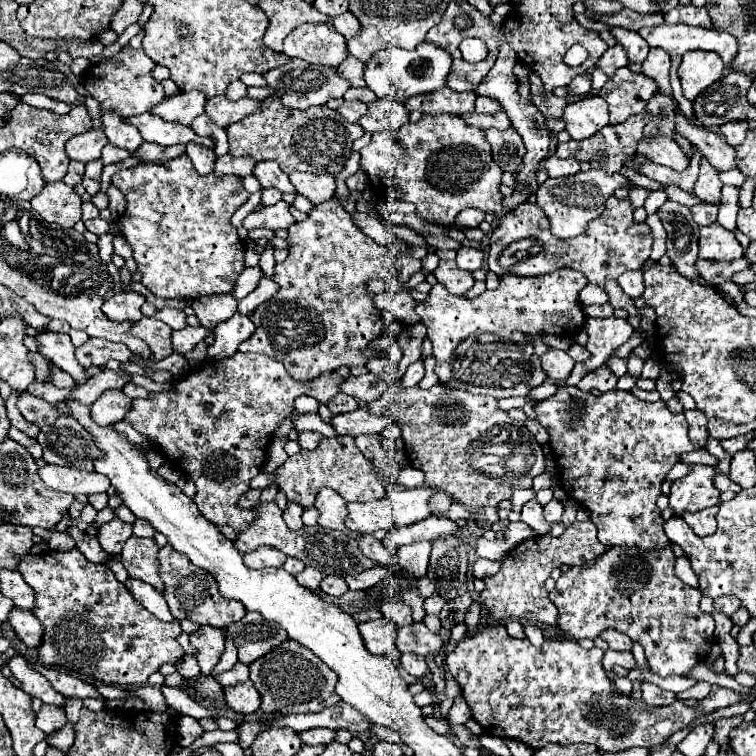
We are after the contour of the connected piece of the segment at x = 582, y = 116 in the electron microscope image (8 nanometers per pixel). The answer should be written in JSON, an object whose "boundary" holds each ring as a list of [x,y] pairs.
{"boundary":[[[598,95],[584,97],[570,103],[562,119],[566,121],[566,131],[570,133],[570,137],[582,141],[608,125],[608,107],[606,101]]]}

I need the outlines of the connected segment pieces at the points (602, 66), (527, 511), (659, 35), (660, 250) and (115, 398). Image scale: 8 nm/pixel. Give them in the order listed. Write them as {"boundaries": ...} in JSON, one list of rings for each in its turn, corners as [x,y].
{"boundaries":[[[[622,45],[610,47],[610,49],[602,55],[602,59],[598,61],[598,69],[604,71],[608,77],[612,77],[616,69],[626,67],[626,65],[628,65],[628,57],[626,57],[626,51],[624,51]]],[[[536,499],[528,501],[528,503],[522,507],[520,515],[522,515],[522,521],[534,531],[534,535],[546,535],[546,533],[550,531],[550,527],[552,527],[552,525],[544,519],[544,515],[542,515],[542,505],[540,505]]],[[[658,25],[642,27],[640,35],[648,41],[650,47],[660,47],[670,55],[684,55],[686,51],[702,49],[714,51],[722,57],[724,67],[732,69],[732,59],[738,53],[736,39],[726,31],[704,29],[704,27],[682,27],[682,25]]],[[[652,213],[652,215],[648,215],[648,219],[646,219],[646,223],[650,225],[650,229],[652,229],[652,235],[654,235],[654,245],[652,245],[652,253],[650,253],[650,261],[658,261],[664,253],[666,253],[666,231],[664,231],[664,227],[662,227],[662,221],[660,221],[660,217],[658,217],[658,213]]],[[[108,389],[104,395],[92,405],[92,419],[98,425],[112,425],[122,421],[124,415],[132,409],[132,399],[124,395],[122,389]]]]}

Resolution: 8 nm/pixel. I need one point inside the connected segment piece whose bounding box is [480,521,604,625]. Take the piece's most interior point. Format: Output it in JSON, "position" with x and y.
{"position":[517,592]}

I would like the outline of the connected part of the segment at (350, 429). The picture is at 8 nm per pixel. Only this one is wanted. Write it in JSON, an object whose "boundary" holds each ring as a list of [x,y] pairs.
{"boundary":[[[356,409],[350,413],[340,413],[332,417],[332,427],[340,435],[358,437],[364,433],[382,433],[388,427],[390,419],[384,415],[372,415],[368,409]]]}

